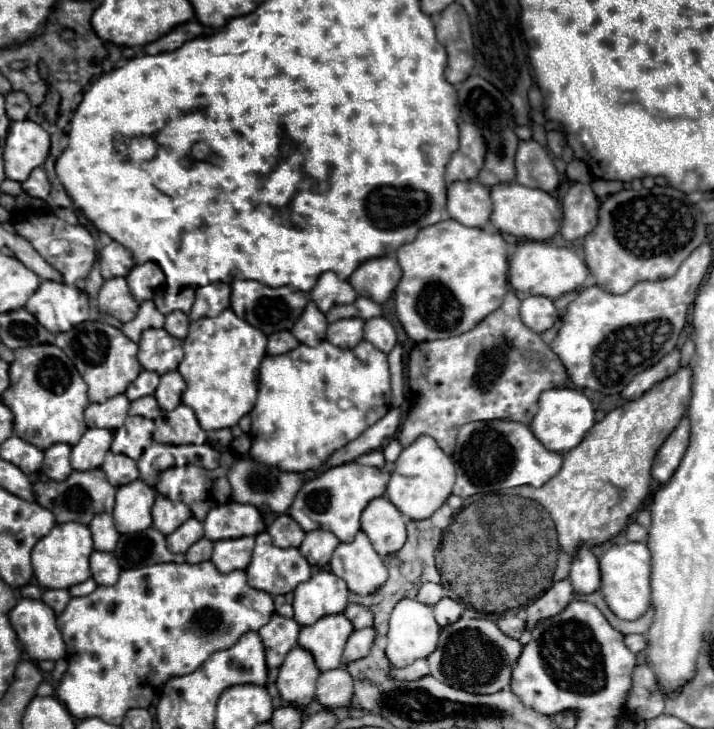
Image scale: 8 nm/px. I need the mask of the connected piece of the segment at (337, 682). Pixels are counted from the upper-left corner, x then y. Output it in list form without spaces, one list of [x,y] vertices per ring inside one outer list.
[[[345,669],[323,671],[317,679],[317,695],[315,699],[325,709],[347,707],[353,697],[353,679]]]

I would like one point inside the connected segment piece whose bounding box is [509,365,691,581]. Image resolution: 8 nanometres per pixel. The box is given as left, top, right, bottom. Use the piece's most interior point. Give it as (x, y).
(605, 478)

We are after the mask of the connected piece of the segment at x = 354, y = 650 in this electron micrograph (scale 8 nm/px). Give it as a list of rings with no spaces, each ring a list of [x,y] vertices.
[[[365,627],[361,631],[353,631],[349,635],[349,641],[345,645],[345,651],[343,651],[343,667],[355,659],[361,659],[365,655],[369,655],[373,643],[377,639],[377,631],[375,627]]]

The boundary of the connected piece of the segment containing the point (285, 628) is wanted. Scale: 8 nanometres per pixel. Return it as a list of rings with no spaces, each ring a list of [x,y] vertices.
[[[273,615],[271,621],[259,629],[259,635],[265,645],[265,659],[267,667],[275,669],[281,667],[285,655],[297,645],[297,635],[299,635],[299,625],[295,619],[287,619],[281,615]]]

